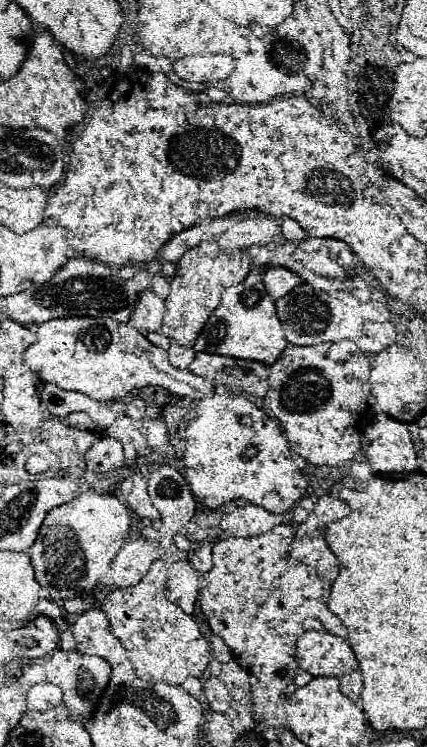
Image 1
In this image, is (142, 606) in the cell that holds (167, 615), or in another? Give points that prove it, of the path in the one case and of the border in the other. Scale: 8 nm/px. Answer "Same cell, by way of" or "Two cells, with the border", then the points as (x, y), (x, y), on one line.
Same cell, by way of (160, 607)

